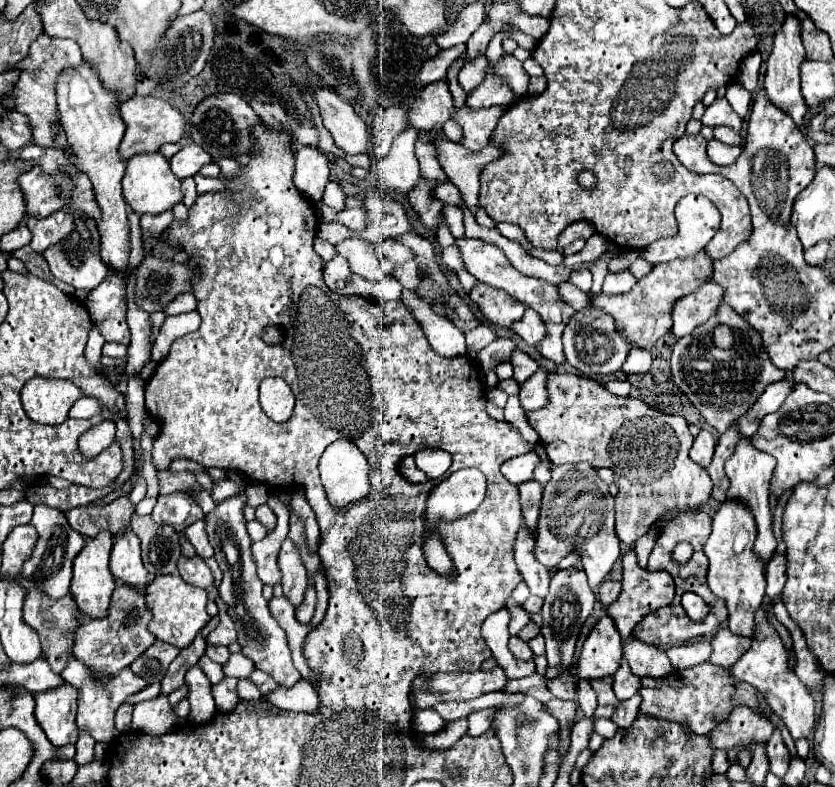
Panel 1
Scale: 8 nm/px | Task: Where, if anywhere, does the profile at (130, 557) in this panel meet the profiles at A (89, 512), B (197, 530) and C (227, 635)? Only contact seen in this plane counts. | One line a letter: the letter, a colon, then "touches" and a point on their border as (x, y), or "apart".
A: touches (121, 532)
B: apart
C: apart

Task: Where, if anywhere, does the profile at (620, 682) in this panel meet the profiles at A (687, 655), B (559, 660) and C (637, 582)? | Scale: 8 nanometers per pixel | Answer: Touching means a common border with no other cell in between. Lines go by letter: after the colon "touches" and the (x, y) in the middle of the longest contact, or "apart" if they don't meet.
A: apart
B: apart
C: apart

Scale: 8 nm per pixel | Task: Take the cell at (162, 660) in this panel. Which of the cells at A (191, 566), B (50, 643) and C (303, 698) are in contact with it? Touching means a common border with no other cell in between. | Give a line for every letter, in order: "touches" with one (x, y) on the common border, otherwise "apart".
A: apart
B: apart
C: apart

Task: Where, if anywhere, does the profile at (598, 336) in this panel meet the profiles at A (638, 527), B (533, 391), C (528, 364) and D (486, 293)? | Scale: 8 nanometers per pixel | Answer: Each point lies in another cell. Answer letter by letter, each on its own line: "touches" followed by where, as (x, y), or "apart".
A: touches (587, 376)
B: apart
C: apart
D: apart

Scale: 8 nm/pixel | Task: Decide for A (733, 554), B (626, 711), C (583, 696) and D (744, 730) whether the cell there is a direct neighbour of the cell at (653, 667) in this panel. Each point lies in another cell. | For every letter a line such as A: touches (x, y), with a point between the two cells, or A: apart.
A: apart
B: apart
C: apart
D: apart

